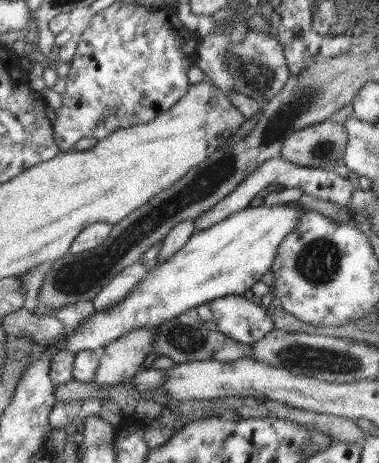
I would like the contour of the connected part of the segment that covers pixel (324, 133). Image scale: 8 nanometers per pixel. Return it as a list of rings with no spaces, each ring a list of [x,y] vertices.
[[[329,118],[287,136],[280,158],[303,167],[325,169],[342,159],[347,145],[348,132],[345,127]]]

